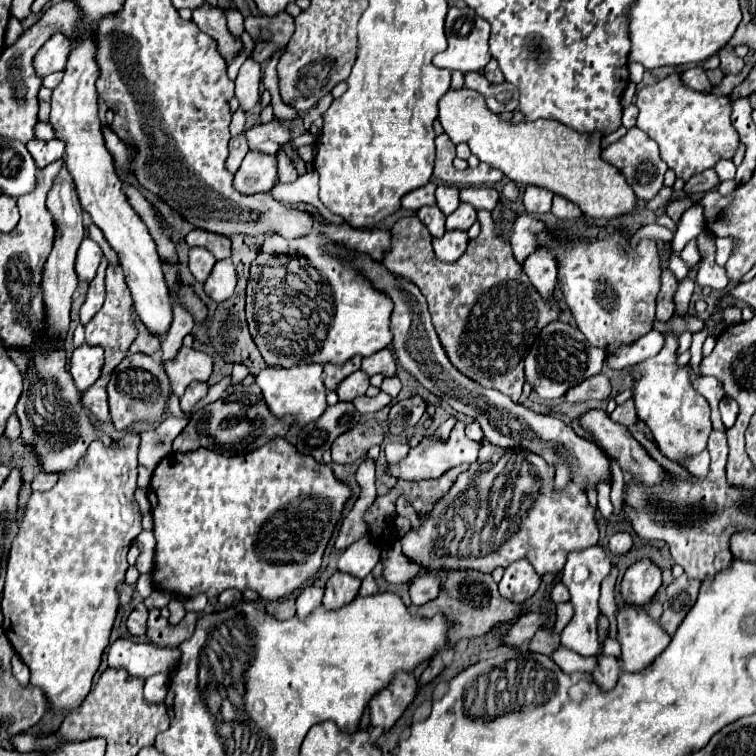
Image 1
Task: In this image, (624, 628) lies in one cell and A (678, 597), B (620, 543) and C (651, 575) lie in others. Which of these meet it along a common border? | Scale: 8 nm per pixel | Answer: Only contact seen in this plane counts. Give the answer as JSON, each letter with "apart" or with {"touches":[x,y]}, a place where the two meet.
{"A":{"touches":[664,629]},"B":"apart","C":{"touches":[636,605]}}

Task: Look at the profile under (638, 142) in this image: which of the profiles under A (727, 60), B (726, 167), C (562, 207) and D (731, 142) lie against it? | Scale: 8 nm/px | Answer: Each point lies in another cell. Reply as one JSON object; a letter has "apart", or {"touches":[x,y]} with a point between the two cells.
{"A":"apart","B":"apart","C":"apart","D":{"touches":[655,143]}}

